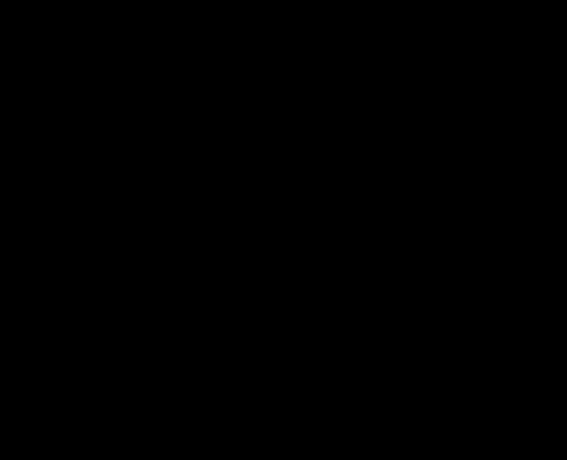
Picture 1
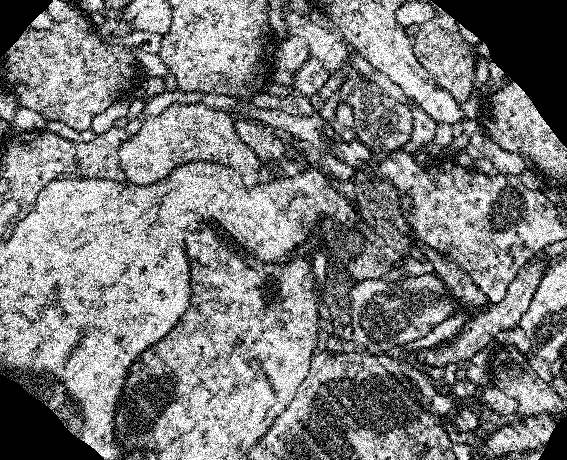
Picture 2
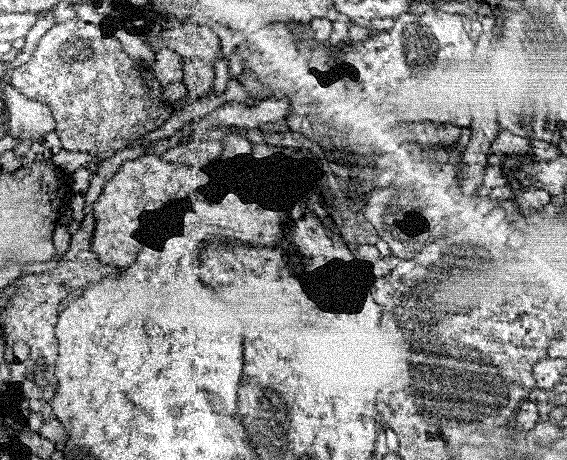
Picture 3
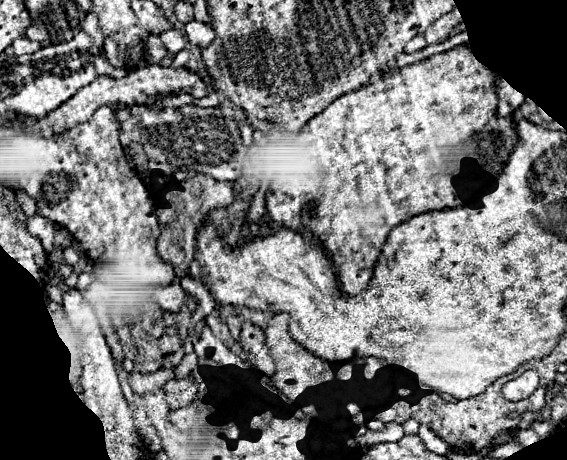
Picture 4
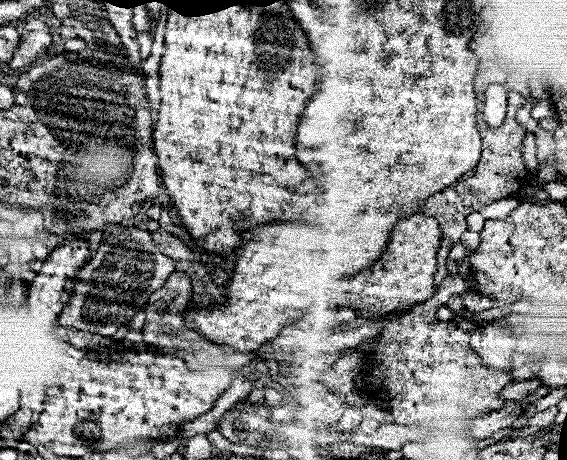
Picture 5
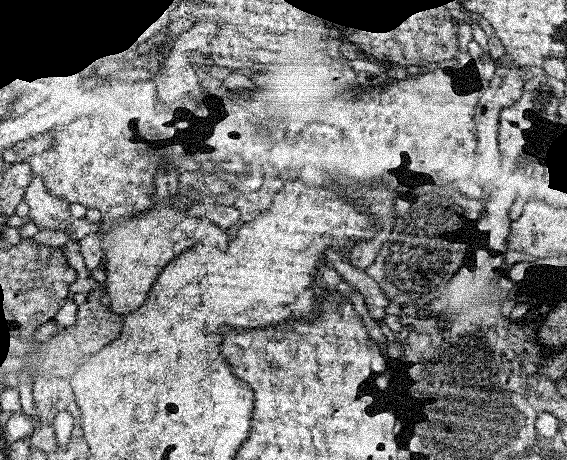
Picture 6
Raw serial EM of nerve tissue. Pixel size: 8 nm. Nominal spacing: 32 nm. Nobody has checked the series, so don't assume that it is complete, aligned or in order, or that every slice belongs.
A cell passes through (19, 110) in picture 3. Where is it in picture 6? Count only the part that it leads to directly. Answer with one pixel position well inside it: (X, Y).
(50, 213)

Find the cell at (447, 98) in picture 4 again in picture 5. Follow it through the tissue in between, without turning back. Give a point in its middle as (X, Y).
(233, 77)

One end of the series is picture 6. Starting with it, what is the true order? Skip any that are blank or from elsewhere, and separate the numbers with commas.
6, 5, 4, 2, 3

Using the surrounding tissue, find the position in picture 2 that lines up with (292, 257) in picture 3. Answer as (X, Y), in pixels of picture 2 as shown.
(272, 281)

